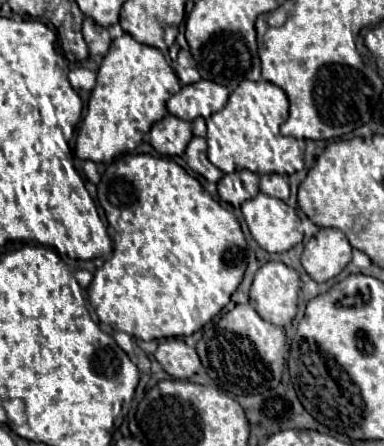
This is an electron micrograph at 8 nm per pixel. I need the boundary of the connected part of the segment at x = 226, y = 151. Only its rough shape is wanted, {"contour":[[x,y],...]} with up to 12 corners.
{"contour":[[243,80],[207,120],[207,156],[225,174],[303,168],[279,132],[287,94]]}

